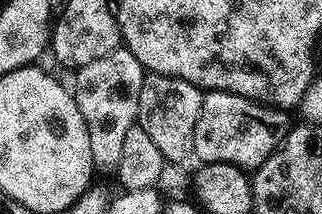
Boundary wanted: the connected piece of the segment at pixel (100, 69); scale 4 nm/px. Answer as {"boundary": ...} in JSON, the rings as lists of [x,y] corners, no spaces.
{"boundary":[[[124,46],[103,58],[93,59],[75,73],[76,86],[74,85],[72,95],[84,118],[93,164],[99,173],[117,167],[125,135],[137,121],[140,89],[145,75],[145,68]]]}

